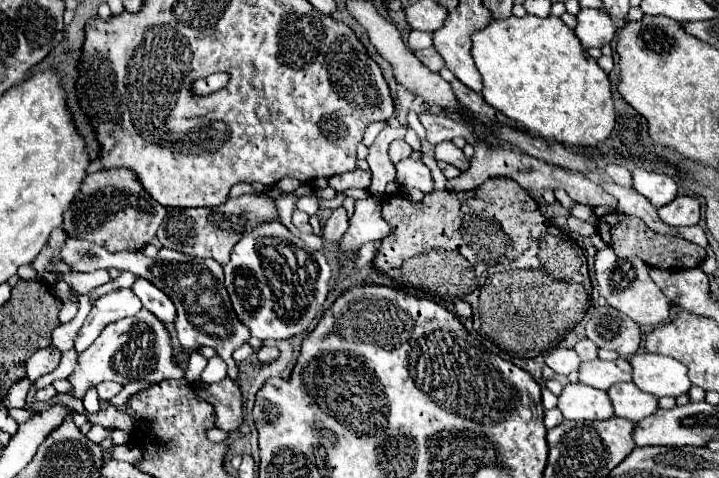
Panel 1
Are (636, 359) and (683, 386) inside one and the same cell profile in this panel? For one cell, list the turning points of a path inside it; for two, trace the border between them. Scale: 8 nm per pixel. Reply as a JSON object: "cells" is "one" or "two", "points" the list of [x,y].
{"cells":"one","points":[[661,366]]}

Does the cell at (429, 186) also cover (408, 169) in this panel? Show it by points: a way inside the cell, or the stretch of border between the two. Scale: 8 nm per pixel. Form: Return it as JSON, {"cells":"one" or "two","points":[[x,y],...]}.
{"cells":"one","points":[[418,180]]}

